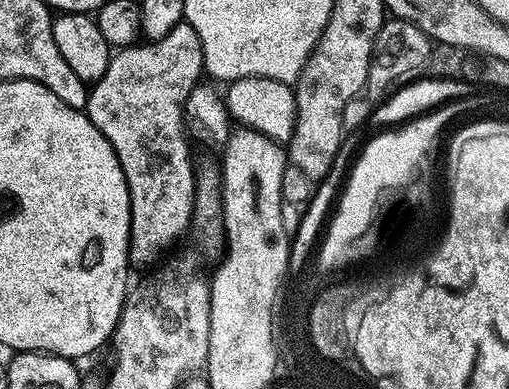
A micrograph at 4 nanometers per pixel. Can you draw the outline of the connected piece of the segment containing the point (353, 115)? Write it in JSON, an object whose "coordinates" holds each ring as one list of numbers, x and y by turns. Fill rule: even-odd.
{"coordinates":[[389,18,382,25,382,29,374,41,372,60,362,97,352,99,350,105,346,105,344,110,345,128,360,127,364,122,369,122,373,118,374,110,380,104,387,102,396,91,417,79,425,78,433,46,433,40,429,39,428,34,418,25,405,19]]}

